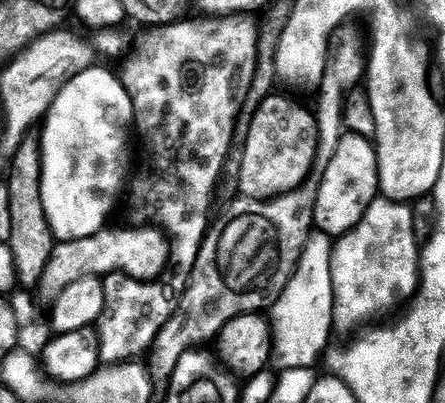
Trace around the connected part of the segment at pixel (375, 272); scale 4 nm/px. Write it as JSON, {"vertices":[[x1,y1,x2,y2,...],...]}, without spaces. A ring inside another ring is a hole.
{"vertices":[[378,199,370,203,357,225,335,242,332,258,333,295,337,330,352,329,395,305,411,302,420,288,421,246,411,204]]}

